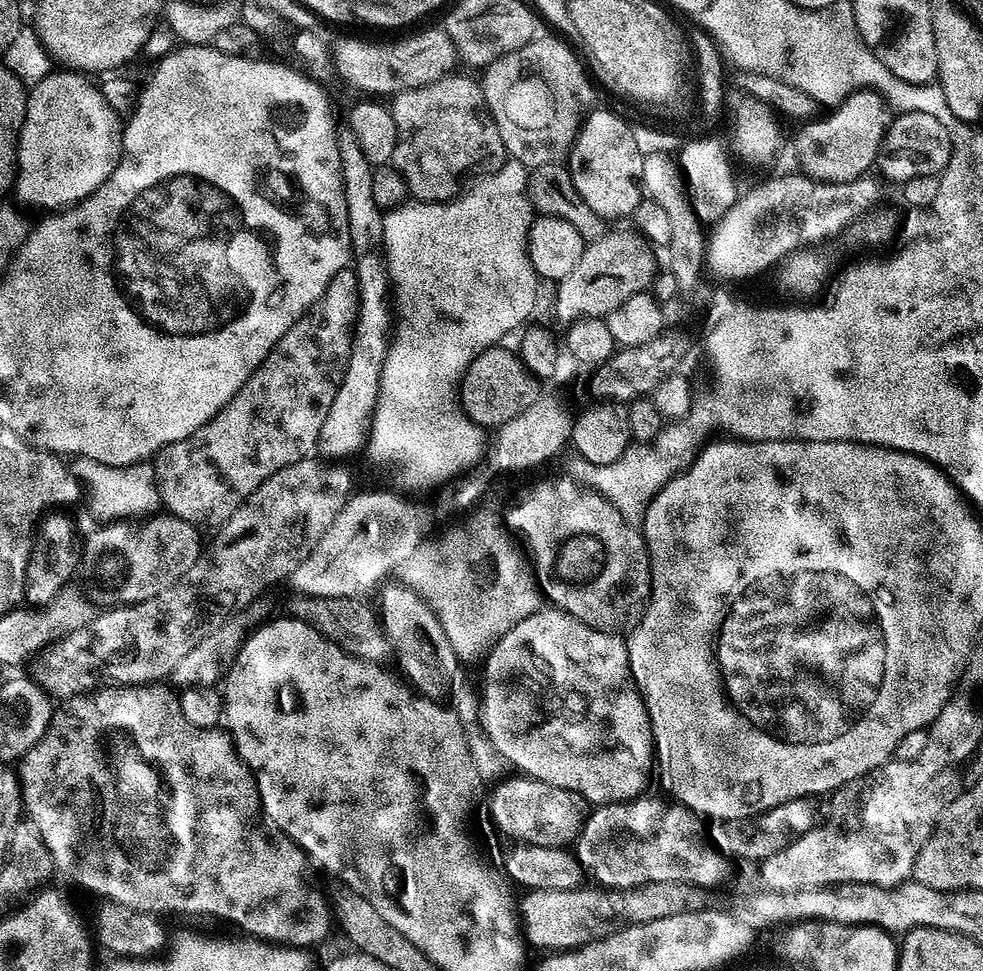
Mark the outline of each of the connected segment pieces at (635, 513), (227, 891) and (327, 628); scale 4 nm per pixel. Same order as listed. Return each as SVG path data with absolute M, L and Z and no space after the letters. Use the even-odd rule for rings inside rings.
M670 423L660 429L657 436L660 437L660 444L656 444L656 448L649 448L646 442L636 442L625 448L623 454L614 462L598 464L591 469L591 487L629 522L643 521L648 503L684 471L680 464L684 464L688 456L695 460L697 452L700 451L696 446L696 440L688 440L688 436L684 436L684 428L674 428Z
M164 682L147 686L100 686L95 690L71 696L53 711L52 721L44 737L19 761L18 779L22 808L26 813L26 820L36 827L53 866L62 875L69 876L74 883L81 884L86 891L100 896L96 898L130 906L139 912L185 912L188 916L217 916L220 920L237 924L244 931L241 933L249 937L277 942L282 946L293 946L298 950L310 944L322 943L327 938L328 931L333 930L334 921L329 911L329 903L323 894L321 896L308 885L308 876L304 871L310 868L309 857L290 839L280 838L280 841L276 841L268 837L269 829L262 823L260 791L255 775L236 753L236 743L223 727L203 728L186 722L179 695L175 691L172 693L168 686Z
M299 595L290 604L289 615L299 623L310 625L328 639L333 639L341 648L349 650L358 657L374 666L385 664L393 657L392 647L384 634L382 622L377 611L366 604L367 601L348 597L318 597Z

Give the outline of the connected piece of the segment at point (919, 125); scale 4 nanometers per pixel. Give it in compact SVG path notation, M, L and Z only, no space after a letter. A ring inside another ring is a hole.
M902 113L899 114L884 129L884 137L880 143L880 149L876 155L875 167L888 180L896 180L897 185L902 185L910 178L922 178L923 176L939 176L944 171L946 162L950 162L950 134L946 134L946 126L934 118L934 114Z

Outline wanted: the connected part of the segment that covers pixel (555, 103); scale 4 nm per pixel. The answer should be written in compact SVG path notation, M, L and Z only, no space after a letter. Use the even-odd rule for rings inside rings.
M534 39L526 46L498 58L482 72L484 100L488 103L492 121L498 126L505 153L529 170L561 163L571 152L572 144L580 132L580 125L590 111L588 103L592 100L592 84L588 81L579 58L568 49L571 47L563 39L555 39Z

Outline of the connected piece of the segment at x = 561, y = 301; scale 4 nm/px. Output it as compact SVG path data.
M608 230L602 238L585 243L578 266L574 266L574 270L570 270L570 274L555 285L556 316L561 320L561 325L570 325L585 316L607 318L614 309L622 306L622 302L626 302L626 298L649 291L658 273L656 255L657 249L635 230Z

